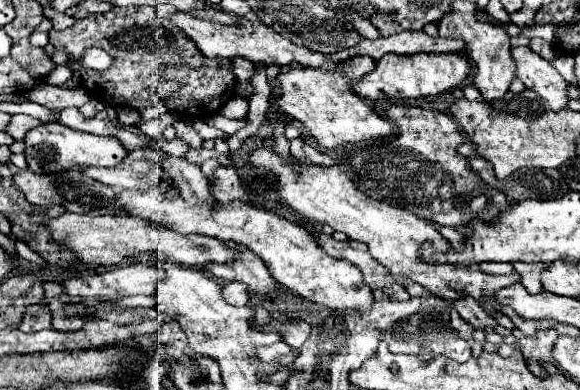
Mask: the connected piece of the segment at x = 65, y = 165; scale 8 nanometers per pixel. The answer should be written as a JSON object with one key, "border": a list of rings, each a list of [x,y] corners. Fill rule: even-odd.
{"border":[[[45,123],[31,129],[25,135],[25,157],[27,167],[39,175],[61,173],[81,167],[115,167],[127,157],[127,149],[115,137],[99,137],[91,133],[73,131],[61,123]]]}

